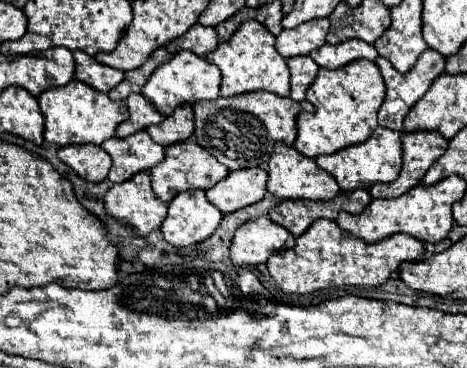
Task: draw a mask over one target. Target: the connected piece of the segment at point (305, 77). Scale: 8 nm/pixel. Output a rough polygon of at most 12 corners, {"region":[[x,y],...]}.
{"region":[[291,57],[291,99],[305,101],[319,65],[307,57]]}

